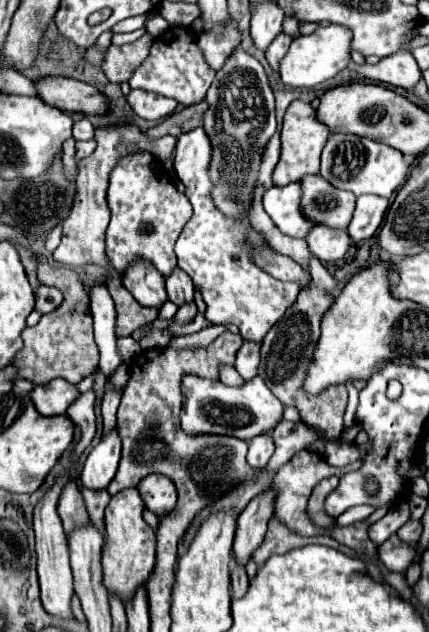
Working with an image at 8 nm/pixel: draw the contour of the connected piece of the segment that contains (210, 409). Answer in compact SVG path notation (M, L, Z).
M185 375L181 381L183 389L183 413L181 429L187 435L231 435L243 441L253 439L269 429L273 429L283 417L283 403L269 391L261 377L253 377L240 387L223 384L197 375Z

